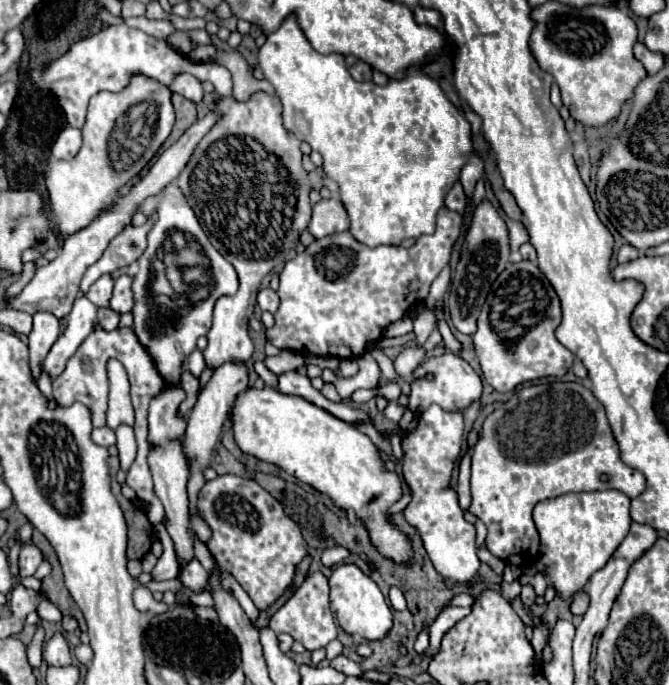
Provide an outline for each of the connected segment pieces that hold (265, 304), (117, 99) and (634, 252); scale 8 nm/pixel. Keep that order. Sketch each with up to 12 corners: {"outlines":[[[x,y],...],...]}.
{"outlines":[[[270,287],[258,293],[262,311],[276,313],[280,299]],[[172,91],[96,93],[46,171],[60,233],[88,227],[168,139]],[[630,243],[618,251],[618,263],[628,263],[640,257],[640,251]]]}

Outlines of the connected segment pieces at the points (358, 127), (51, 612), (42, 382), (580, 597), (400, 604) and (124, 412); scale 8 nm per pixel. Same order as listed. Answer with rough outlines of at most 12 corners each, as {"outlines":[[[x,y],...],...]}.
{"outlines":[[[296,15],[258,65],[368,247],[432,233],[470,123],[420,69],[380,87]],[[42,601],[44,621],[60,621],[62,615],[50,601]],[[44,371],[38,379],[38,389],[48,399],[48,407],[54,409],[52,381]],[[576,593],[570,605],[572,615],[584,615],[588,595]],[[396,586],[390,588],[389,600],[393,609],[407,607],[404,594]],[[108,361],[108,427],[134,425],[124,367]]]}

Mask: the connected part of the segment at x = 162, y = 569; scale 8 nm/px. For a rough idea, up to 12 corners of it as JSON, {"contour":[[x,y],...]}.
{"contour":[[162,523],[154,531],[164,545],[164,555],[152,569],[154,581],[176,579],[178,561],[174,543]]}

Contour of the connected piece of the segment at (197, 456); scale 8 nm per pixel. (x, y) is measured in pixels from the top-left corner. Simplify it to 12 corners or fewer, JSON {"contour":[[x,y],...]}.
{"contour":[[238,359],[216,367],[194,405],[184,453],[192,457],[190,525],[206,543],[208,525],[196,515],[214,443],[240,391],[248,365]]}

